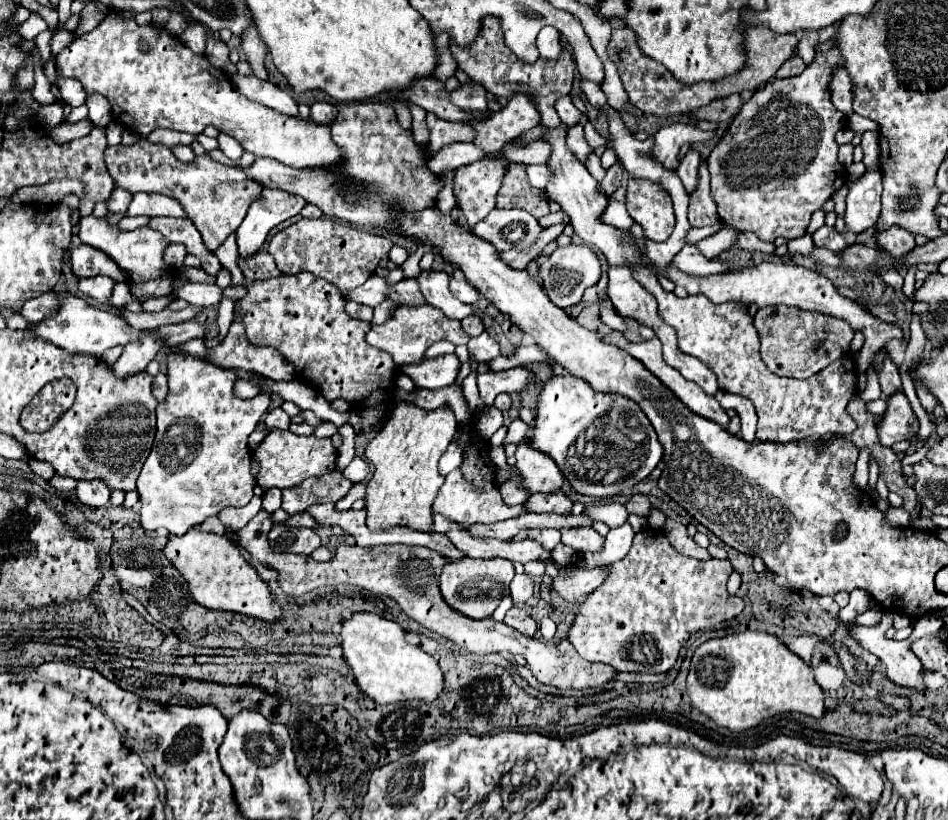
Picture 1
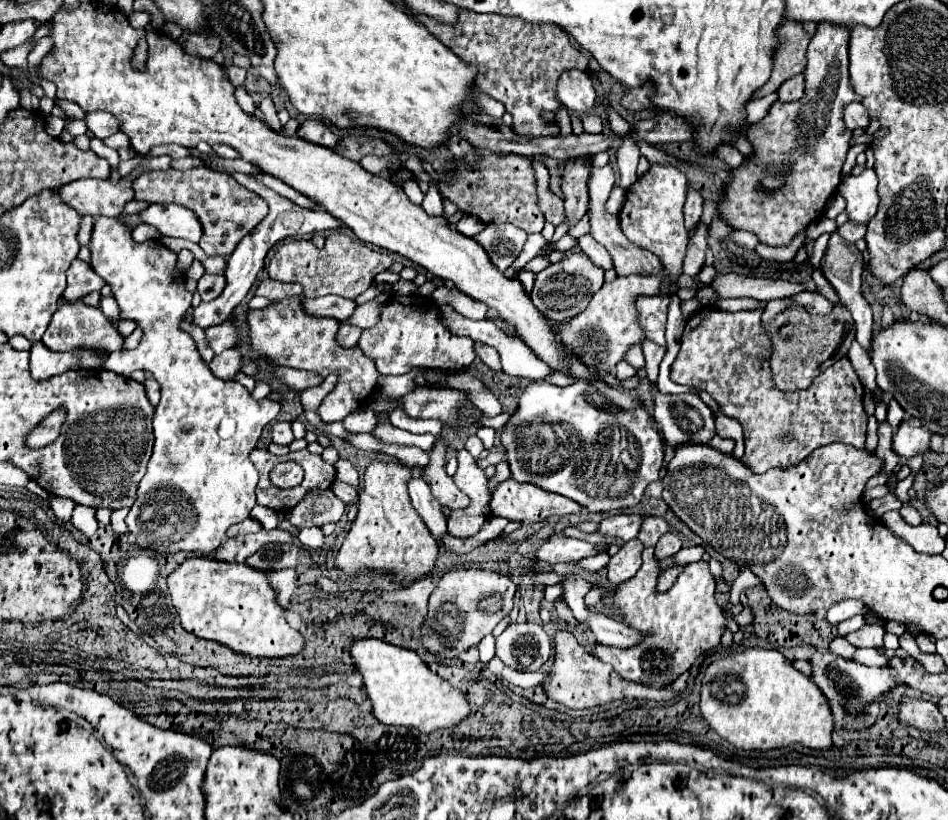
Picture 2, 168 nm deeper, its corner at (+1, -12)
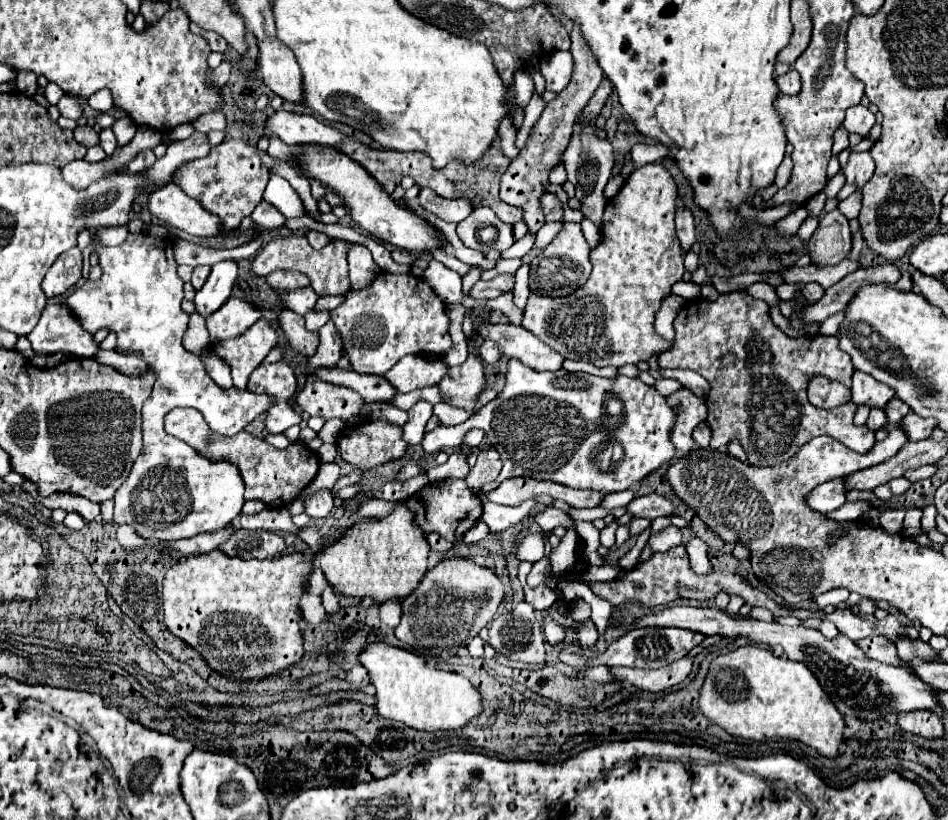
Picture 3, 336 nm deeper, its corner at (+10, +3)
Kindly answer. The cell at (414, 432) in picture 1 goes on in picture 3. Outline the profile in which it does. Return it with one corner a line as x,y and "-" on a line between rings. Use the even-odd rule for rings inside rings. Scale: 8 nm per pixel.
399,502
391,516
369,520
347,530
341,540
319,554
319,564
337,594
355,600
371,598
375,604
383,604
387,600
403,600
417,588
427,572
427,554
429,544
425,536
413,526
409,508

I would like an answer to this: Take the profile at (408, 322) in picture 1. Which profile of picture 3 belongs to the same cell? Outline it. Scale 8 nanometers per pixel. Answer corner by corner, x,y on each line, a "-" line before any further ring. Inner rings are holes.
381,272
369,286
361,290
349,290
345,294
343,304
331,310
329,314
329,320
335,324
343,340
343,352
351,362
351,368
361,374
383,376
405,354
445,354
451,348
451,336
447,332
449,318
445,314
445,304
423,278
415,278
411,274
399,276

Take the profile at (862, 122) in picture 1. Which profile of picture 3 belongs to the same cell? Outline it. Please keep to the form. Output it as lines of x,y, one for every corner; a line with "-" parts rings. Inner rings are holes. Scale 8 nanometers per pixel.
841,125
833,135
832,154
837,155
849,146
849,133

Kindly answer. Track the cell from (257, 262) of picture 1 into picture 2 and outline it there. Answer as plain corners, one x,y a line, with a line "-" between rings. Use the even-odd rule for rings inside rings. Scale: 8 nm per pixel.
264,279
256,287
256,295
262,295
270,301
280,301
284,297
302,295
302,287
298,283
282,283
282,281
274,281
274,279

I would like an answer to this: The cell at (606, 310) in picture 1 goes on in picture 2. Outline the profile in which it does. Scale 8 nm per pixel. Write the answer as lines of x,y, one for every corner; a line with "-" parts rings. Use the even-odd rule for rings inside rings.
638,343
630,345
628,351
626,351
626,357
624,357
632,367
644,367
644,355
642,355
642,347

